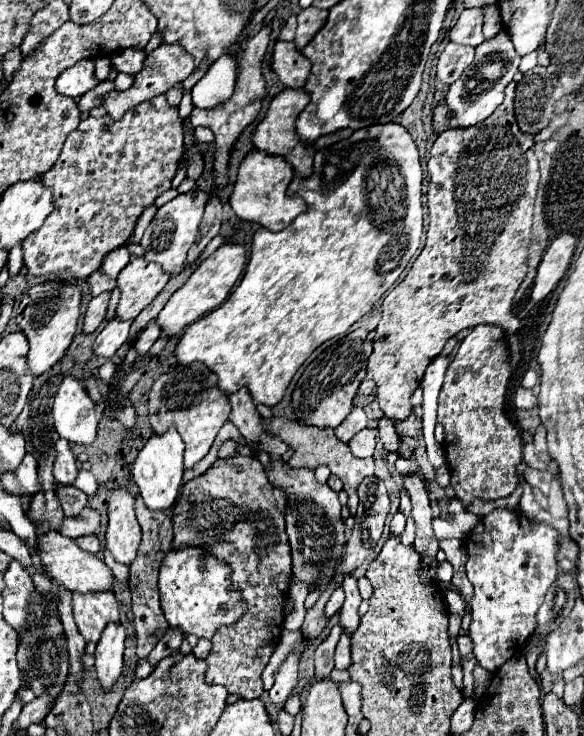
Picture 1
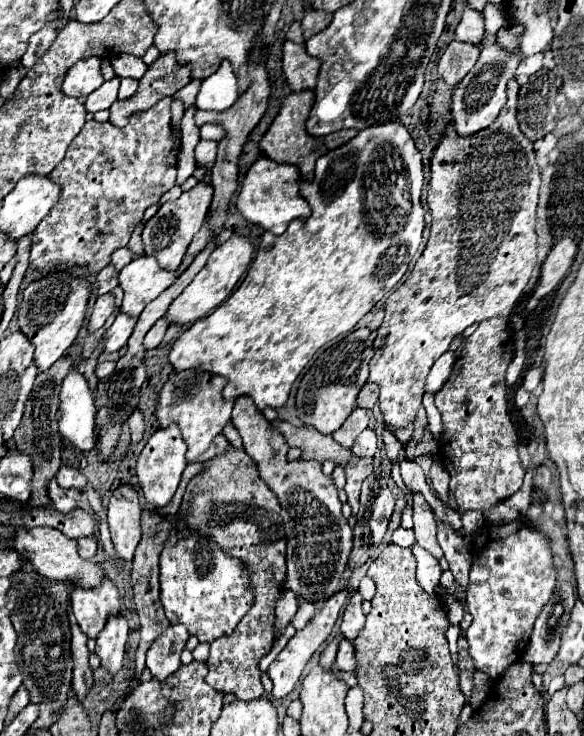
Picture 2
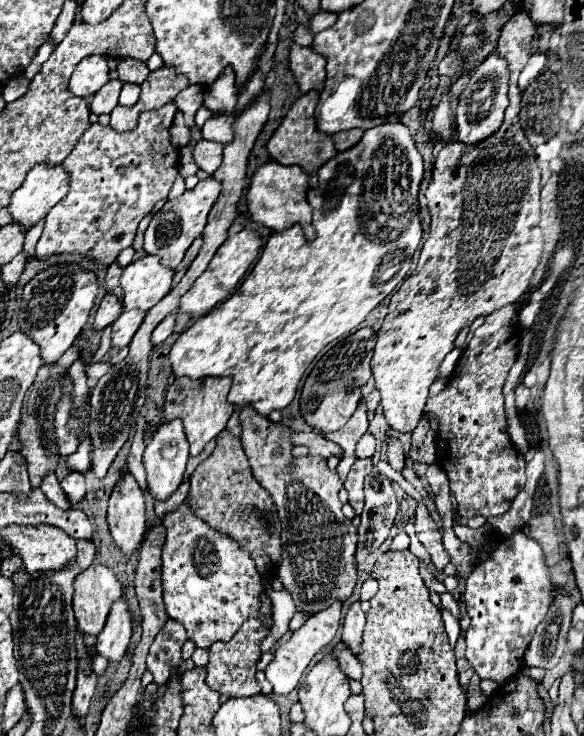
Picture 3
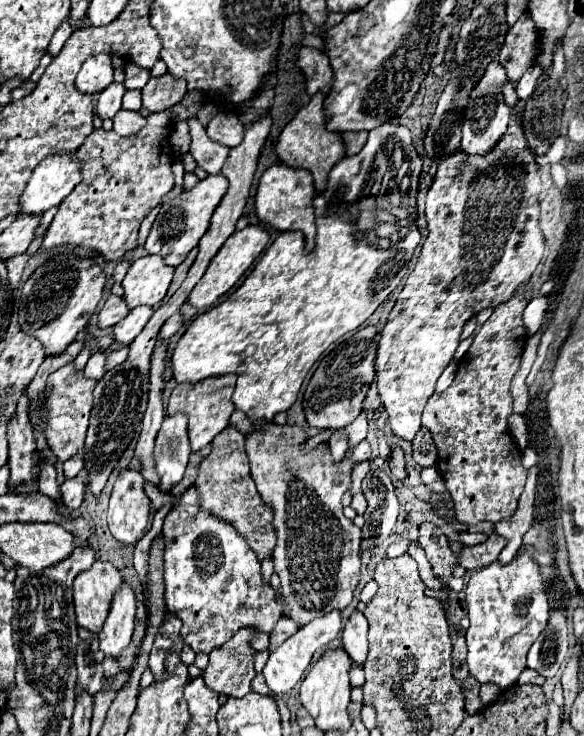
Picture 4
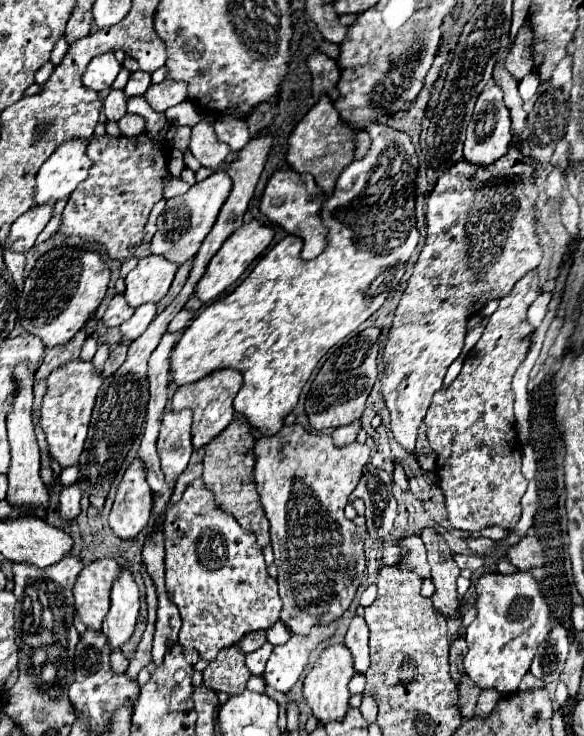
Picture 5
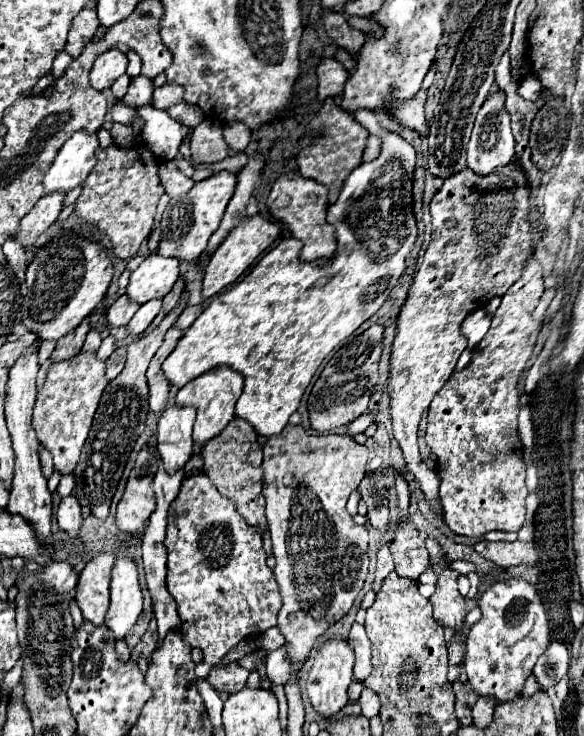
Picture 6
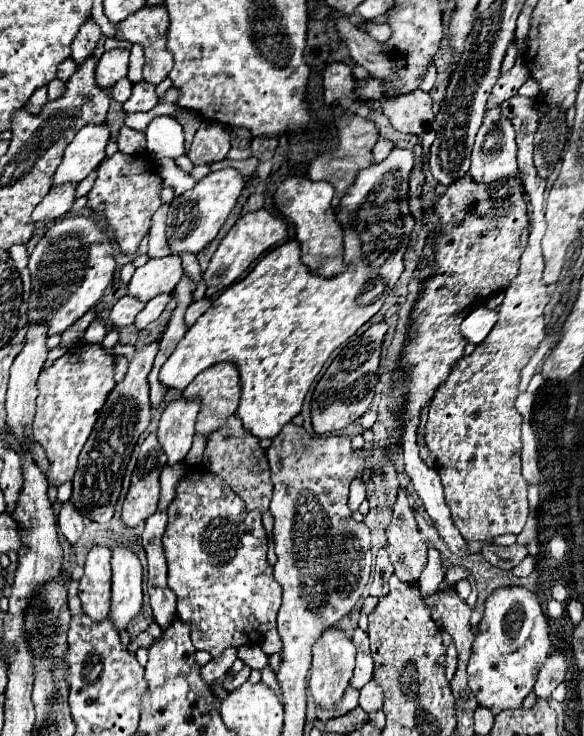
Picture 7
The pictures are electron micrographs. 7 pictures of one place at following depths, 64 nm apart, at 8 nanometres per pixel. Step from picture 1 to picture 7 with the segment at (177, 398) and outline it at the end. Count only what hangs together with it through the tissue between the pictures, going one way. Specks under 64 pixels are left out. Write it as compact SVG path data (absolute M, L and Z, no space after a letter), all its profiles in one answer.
M220 362L210 366L208 370L200 372L182 392L182 398L194 398L200 400L202 408L196 420L196 434L200 436L210 436L214 430L218 430L238 408L238 400L240 400L242 388L240 388L240 374L238 370L230 364L230 362Z

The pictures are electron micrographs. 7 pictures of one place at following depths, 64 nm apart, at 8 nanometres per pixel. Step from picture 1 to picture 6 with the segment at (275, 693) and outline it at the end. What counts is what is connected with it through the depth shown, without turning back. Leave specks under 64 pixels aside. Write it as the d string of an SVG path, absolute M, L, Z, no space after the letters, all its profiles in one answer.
M288 646L276 648L266 656L266 676L272 684L284 686L292 676L296 676L296 668L292 666L292 658L288 656Z

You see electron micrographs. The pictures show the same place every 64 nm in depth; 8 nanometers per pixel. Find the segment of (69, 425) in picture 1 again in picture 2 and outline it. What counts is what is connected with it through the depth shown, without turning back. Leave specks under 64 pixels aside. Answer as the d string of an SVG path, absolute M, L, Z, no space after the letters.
M72 368L62 382L58 404L58 430L78 450L86 452L96 442L96 406L82 372Z

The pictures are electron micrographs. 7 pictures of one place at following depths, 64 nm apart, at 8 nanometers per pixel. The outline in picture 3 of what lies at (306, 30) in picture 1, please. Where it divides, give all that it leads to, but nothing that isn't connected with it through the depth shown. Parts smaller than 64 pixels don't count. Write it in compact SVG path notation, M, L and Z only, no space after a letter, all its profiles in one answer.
M318 12L316 16L310 16L308 30L310 30L310 34L316 34L316 32L320 32L320 30L330 28L334 22L336 22L336 13Z

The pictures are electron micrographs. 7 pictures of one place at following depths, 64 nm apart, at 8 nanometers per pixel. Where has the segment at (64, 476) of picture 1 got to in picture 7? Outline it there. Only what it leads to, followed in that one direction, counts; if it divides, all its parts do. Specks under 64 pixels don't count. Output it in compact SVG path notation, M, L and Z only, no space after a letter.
M72 502L62 504L62 510L58 514L58 528L70 544L76 544L76 540L80 538L84 524L82 524L80 512L76 512L76 506Z

